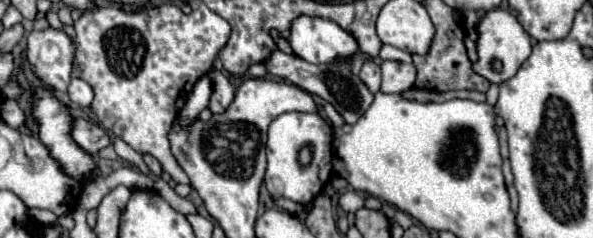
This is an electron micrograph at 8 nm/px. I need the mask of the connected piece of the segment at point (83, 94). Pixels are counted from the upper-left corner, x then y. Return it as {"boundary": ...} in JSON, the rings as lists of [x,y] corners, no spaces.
{"boundary":[[[73,79],[69,85],[69,99],[81,107],[87,107],[93,101],[93,89],[83,79]]]}

